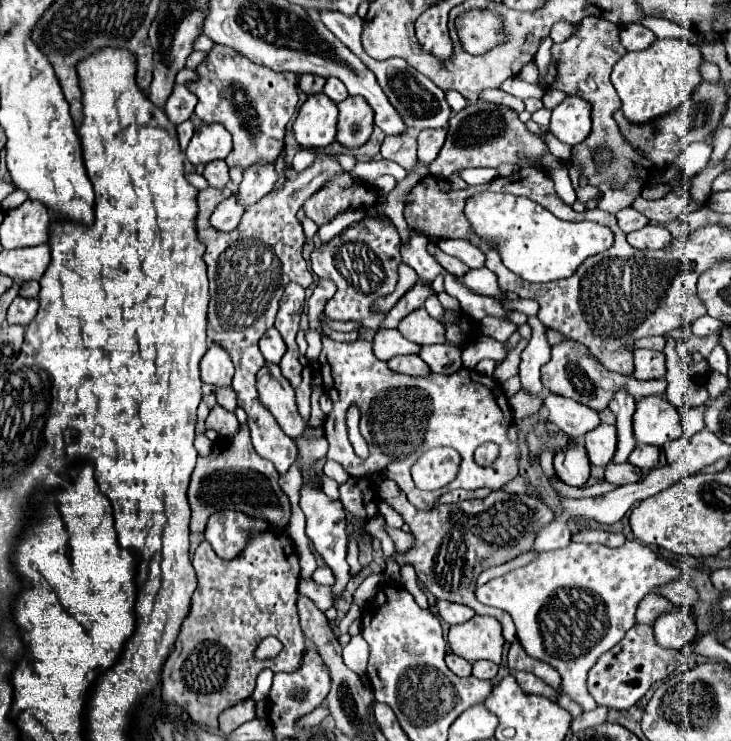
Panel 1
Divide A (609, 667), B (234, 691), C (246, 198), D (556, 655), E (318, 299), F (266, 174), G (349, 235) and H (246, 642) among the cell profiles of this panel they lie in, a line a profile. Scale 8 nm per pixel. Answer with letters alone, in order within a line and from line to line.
A
B H
C F
D
E
G

